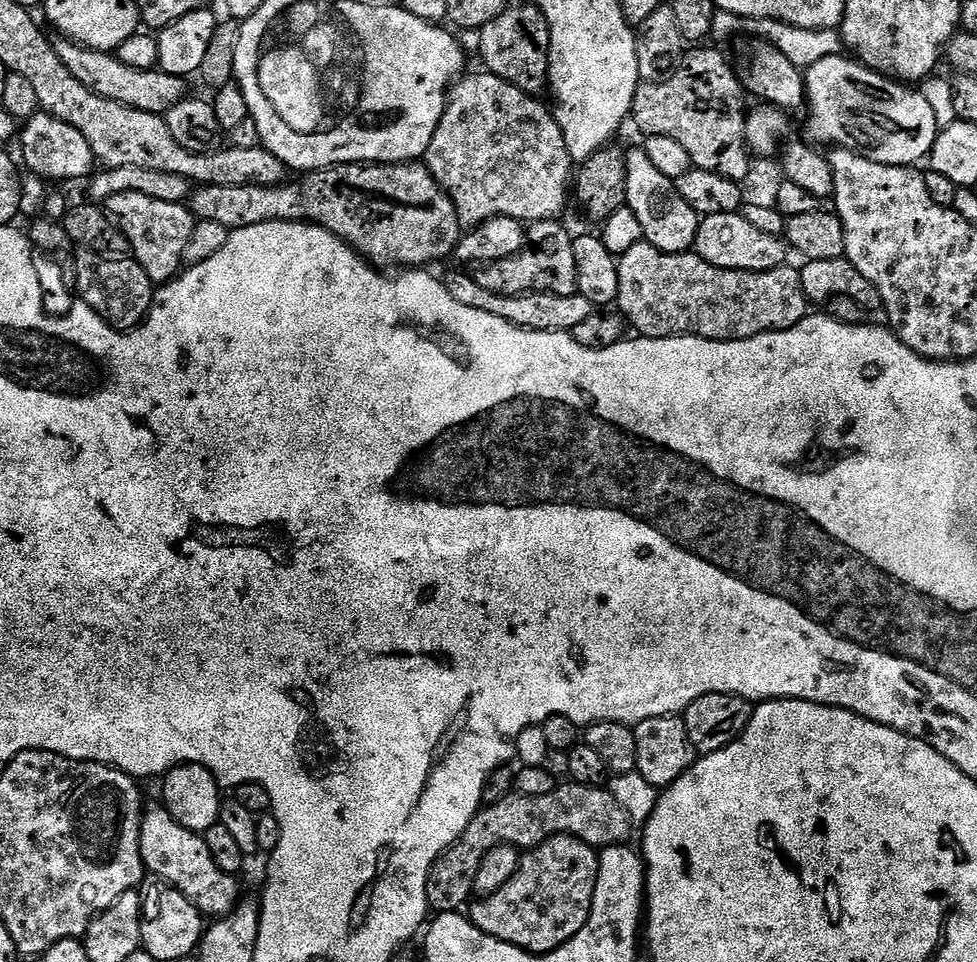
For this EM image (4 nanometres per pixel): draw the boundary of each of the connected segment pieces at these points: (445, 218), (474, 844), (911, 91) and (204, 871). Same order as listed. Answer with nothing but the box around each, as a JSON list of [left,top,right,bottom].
[[186,162,462,270],[426,782,634,913],[804,54,938,166],[140,803,242,918]]

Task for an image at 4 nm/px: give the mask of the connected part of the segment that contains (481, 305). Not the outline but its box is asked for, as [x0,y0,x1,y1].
[446,272,594,332]

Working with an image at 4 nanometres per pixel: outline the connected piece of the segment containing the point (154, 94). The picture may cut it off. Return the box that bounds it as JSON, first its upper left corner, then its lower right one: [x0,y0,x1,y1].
[54,39,189,116]

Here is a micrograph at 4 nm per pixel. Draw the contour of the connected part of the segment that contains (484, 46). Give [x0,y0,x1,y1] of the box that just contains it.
[479,3,550,97]

